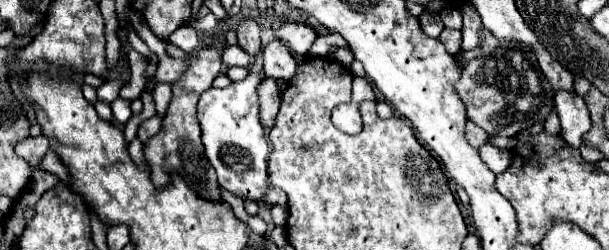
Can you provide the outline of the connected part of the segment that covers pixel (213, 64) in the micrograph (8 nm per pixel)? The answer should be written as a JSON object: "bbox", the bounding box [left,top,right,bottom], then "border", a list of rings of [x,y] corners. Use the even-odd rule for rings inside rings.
{"bbox":[144,40,222,200],"border":[[[166,40],[166,52],[172,58],[180,60],[190,60],[188,68],[182,72],[182,76],[172,84],[172,100],[170,106],[164,114],[162,120],[162,128],[156,136],[148,138],[148,142],[144,142],[144,158],[148,160],[150,168],[152,168],[152,182],[156,186],[166,186],[170,182],[170,172],[176,170],[186,184],[196,190],[200,196],[208,198],[208,200],[220,200],[220,188],[218,188],[218,180],[216,180],[216,170],[212,168],[212,164],[208,164],[208,158],[204,154],[204,146],[200,140],[200,124],[196,118],[196,104],[198,98],[204,90],[208,90],[214,82],[214,78],[220,74],[222,68],[222,40],[214,46],[206,46],[196,54],[196,60],[192,60],[190,56],[182,49],[173,45]]]}

